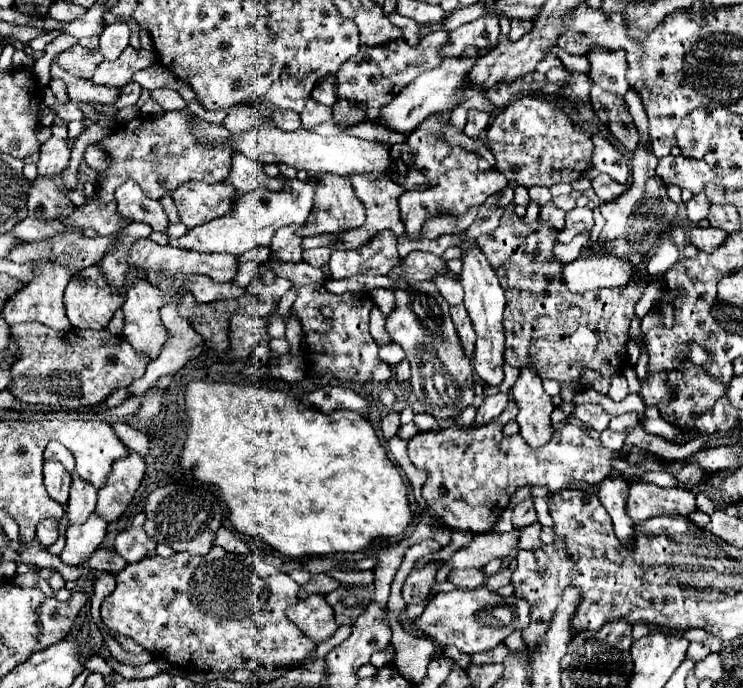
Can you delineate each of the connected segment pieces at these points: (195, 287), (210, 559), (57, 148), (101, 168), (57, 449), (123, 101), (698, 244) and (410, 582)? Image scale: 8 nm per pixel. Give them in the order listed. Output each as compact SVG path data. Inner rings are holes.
M205 275L189 276L181 284L195 296L195 300L199 304L209 304L209 302L215 302L221 298L239 298L241 294L245 294L245 288L237 286L235 282L219 284L219 282L209 280L209 276Z
M213 546L205 556L193 556L189 552L177 552L169 558L153 556L137 564L127 564L127 568L115 578L117 586L113 594L101 604L103 624L111 632L135 640L147 652L155 652L157 658L167 660L183 672L235 672L243 668L253 672L273 672L275 668L293 668L315 650L315 642L331 638L337 630L329 604L319 600L317 594L299 600L299 584L291 576L279 572L263 580L263 558L255 554L247 558L247 554L237 556Z
M51 136L47 142L41 144L41 158L37 162L39 176L53 176L61 172L61 168L67 168L71 150L67 146L67 140Z
M91 144L91 146L87 148L87 152L85 152L85 162L87 162L87 166L89 166L91 170L95 170L97 174L103 174L103 172L109 168L109 158L107 158L107 154L101 152L101 150L97 150L95 144Z
M49 442L47 448L45 448L43 458L45 458L45 460L59 460L71 474L75 472L75 462L73 462L71 452L69 452L65 446L61 446L59 442Z
M131 82L129 86L125 86L123 90L121 90L121 94L117 96L117 100L115 100L115 108L117 110L121 110L121 108L125 108L125 106L129 106L129 104L135 104L137 102L137 98L139 98L139 94L141 94L141 86L137 84L137 82Z
M693 228L689 234L689 240L695 248L701 248L705 252L713 252L715 248L719 248L727 238L727 232L721 228Z
M429 566L413 570L403 584L403 590L401 590L403 600L407 604L421 604L431 592L431 588L435 586L435 574L437 572L433 572L433 568Z

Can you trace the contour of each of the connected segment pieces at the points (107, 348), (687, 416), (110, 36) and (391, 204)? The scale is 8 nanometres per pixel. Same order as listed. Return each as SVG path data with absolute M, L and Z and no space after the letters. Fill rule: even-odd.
M39 322L11 326L11 340L17 344L17 358L11 366L13 384L9 392L29 404L81 408L105 400L113 388L129 386L145 374L151 358L137 352L123 336L103 330L53 330Z
M685 362L681 368L673 372L647 372L645 380L639 382L641 382L639 396L645 402L645 406L659 408L661 418L665 418L673 426L689 426L697 416L713 408L713 404L719 398L723 398L727 390L727 386L719 378L707 374L701 366L691 362Z
M125 22L107 24L101 34L99 52L105 56L105 60L115 60L127 46L131 38L131 28Z
M351 174L349 178L357 198L365 207L366 220L359 230L347 232L345 246L355 248L359 244L365 244L383 230L391 230L401 236L405 228L399 218L397 200L405 190L387 176L369 178L361 174Z

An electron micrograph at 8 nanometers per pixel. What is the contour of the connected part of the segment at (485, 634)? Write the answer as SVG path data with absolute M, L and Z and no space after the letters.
M485 586L473 590L437 592L425 610L415 618L415 630L425 632L443 648L455 644L467 654L485 652L497 646L513 630L521 630L525 624L529 624L529 604L525 604L525 600L515 596L501 598L495 592L489 592Z

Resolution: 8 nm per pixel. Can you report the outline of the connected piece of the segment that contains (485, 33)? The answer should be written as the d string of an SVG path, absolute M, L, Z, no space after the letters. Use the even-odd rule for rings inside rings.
M483 16L459 26L455 32L449 32L449 44L441 48L441 60L445 58L459 58L465 48L475 46L477 50L485 50L497 44L499 38L499 20L485 20Z

